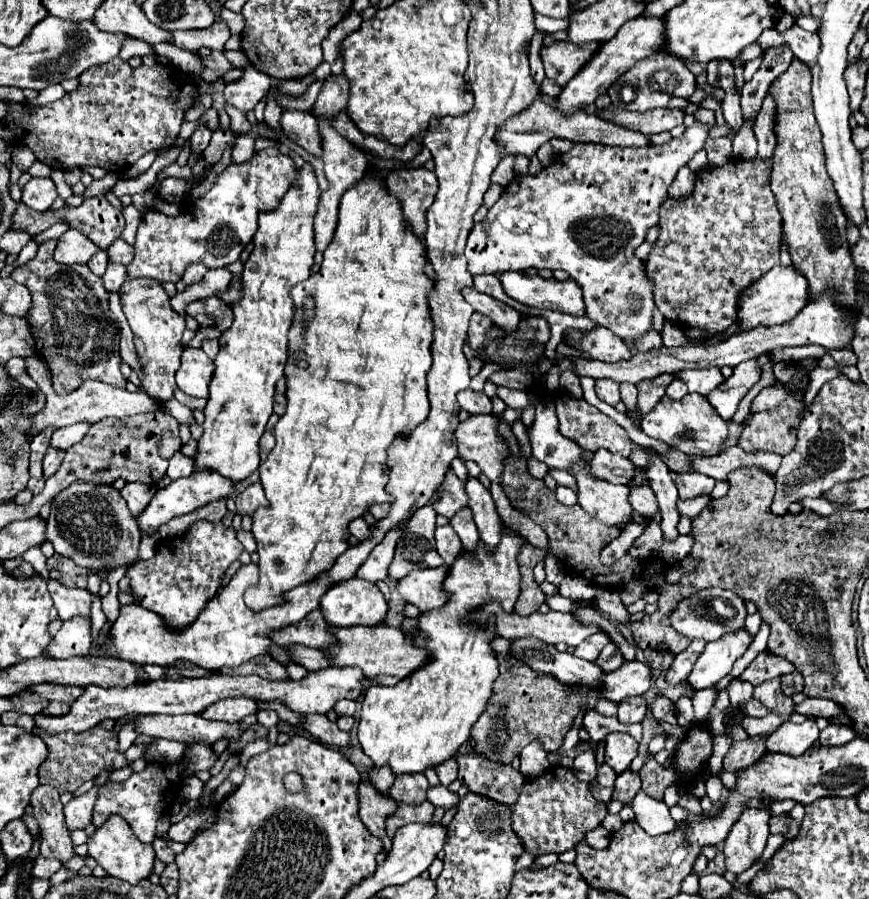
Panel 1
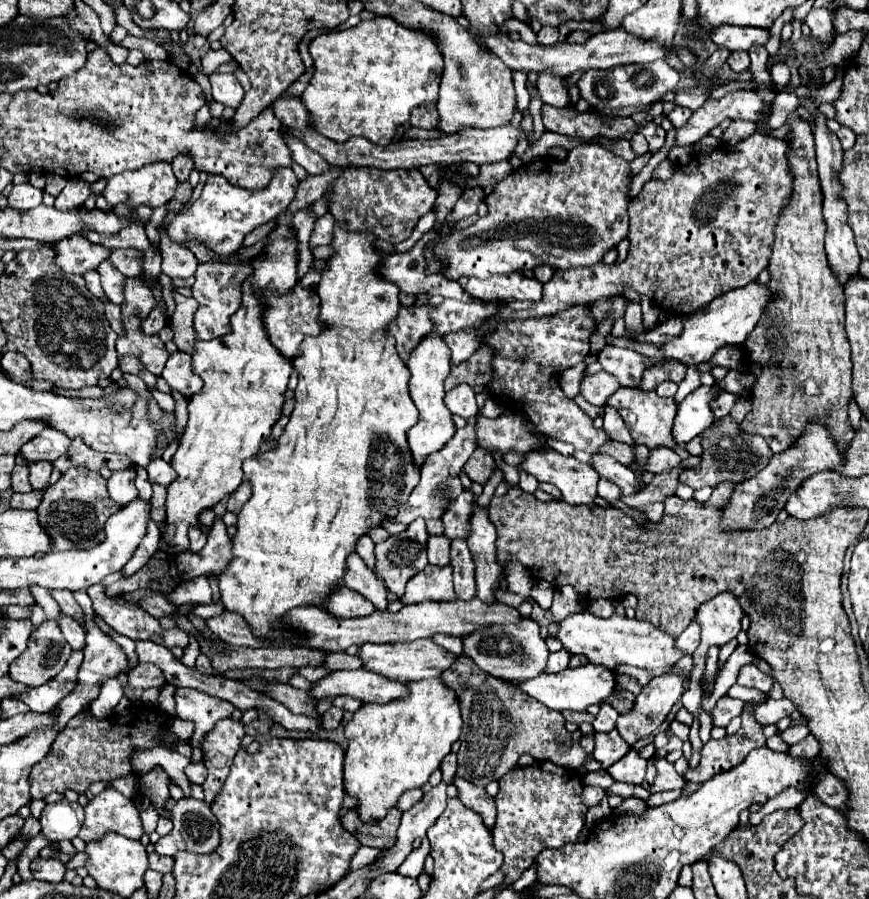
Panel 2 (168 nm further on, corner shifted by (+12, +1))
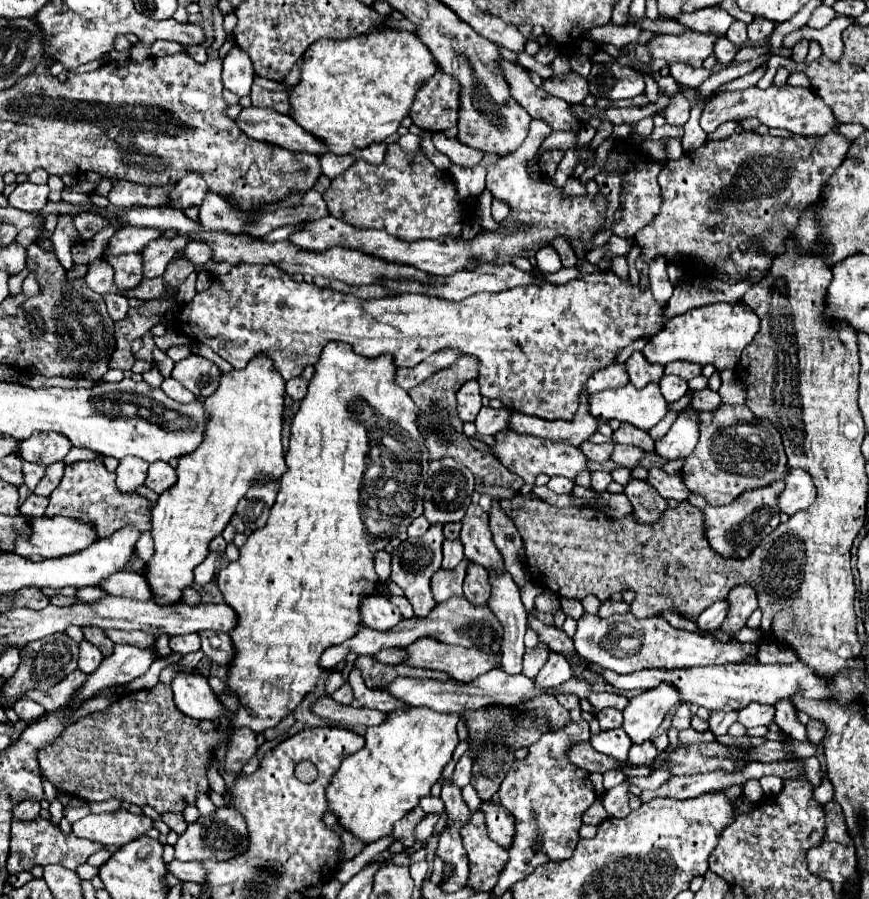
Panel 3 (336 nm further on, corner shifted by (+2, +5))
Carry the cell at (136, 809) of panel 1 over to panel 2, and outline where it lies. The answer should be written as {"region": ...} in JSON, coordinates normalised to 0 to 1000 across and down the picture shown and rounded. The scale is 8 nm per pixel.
{"region":[[[129,875],[110,884],[97,904],[99,911],[90,927],[97,938],[115,935],[122,927],[136,927],[147,933],[161,933],[166,929],[161,902],[154,898],[154,891]]]}

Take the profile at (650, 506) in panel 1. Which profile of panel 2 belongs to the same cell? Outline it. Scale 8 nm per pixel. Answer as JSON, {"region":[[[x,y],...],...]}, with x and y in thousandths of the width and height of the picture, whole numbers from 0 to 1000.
{"region":[[[690,531],[690,535],[688,535],[688,553],[697,555],[697,557],[709,557],[713,553],[713,544],[702,533]]]}

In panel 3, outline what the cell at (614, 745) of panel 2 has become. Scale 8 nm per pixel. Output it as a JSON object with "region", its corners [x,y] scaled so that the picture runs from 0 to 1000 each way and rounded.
{"region":[[[716,809],[711,811],[702,811],[702,813],[693,813],[690,818],[684,818],[679,820],[679,826],[686,835],[695,838],[695,840],[702,840],[711,846],[720,846],[723,842],[723,833],[727,831],[727,824],[725,820],[718,815]]]}

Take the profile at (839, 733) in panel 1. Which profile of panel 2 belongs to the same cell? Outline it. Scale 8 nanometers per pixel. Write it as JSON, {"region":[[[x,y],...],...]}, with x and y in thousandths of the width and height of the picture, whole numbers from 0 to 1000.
{"region":[[[930,818],[921,826],[909,829],[907,840],[918,842],[918,844],[937,844],[941,840],[941,824],[939,824],[939,820],[937,818]]]}

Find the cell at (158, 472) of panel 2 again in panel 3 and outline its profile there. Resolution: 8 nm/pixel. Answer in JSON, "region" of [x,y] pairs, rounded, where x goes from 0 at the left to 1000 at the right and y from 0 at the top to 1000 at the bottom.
{"region":[[[177,513],[170,522],[170,533],[168,533],[168,542],[180,546],[180,548],[186,548],[191,546],[193,542],[198,542],[203,537],[203,524],[196,515],[191,513]]]}

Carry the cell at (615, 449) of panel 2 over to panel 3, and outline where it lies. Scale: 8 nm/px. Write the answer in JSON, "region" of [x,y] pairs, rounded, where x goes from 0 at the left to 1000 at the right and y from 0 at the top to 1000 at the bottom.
{"region":[[[672,491],[672,495],[667,495],[670,504],[679,511],[679,513],[688,513],[688,515],[695,515],[695,513],[702,513],[702,506],[704,506],[704,499],[707,499],[707,493],[693,493],[693,495],[686,495],[681,491]]]}

